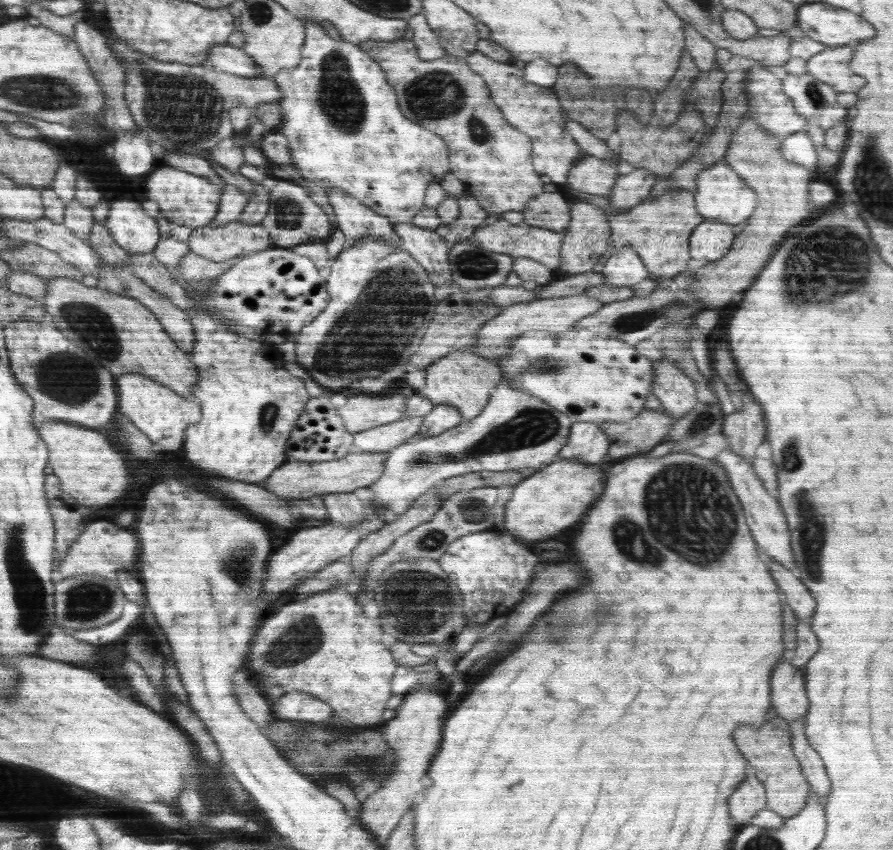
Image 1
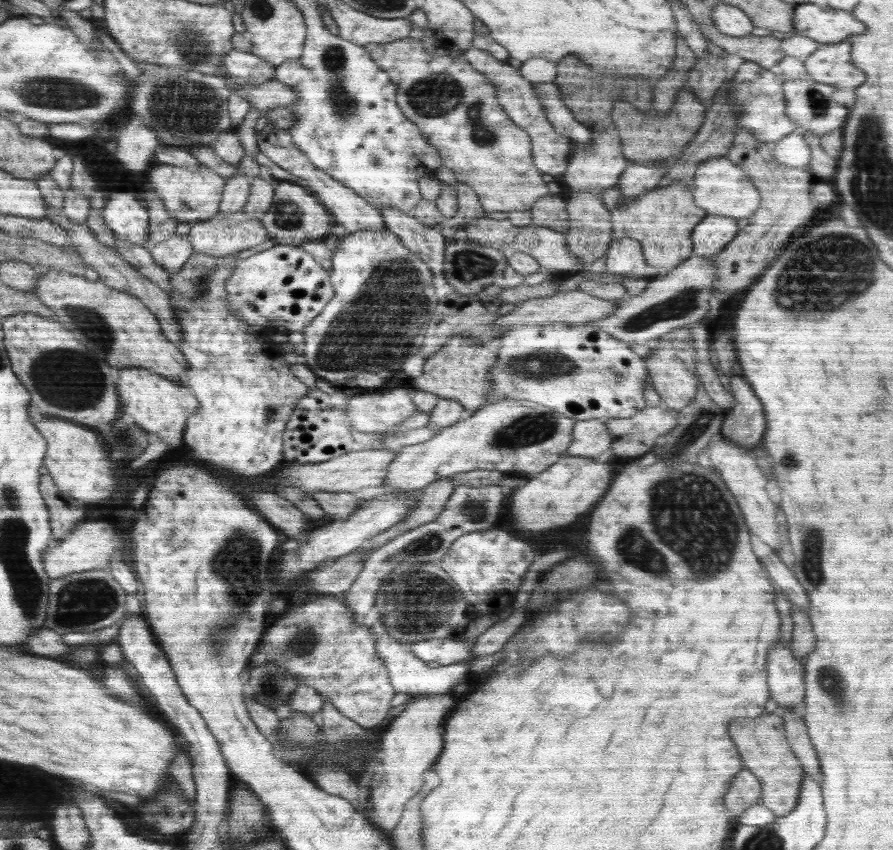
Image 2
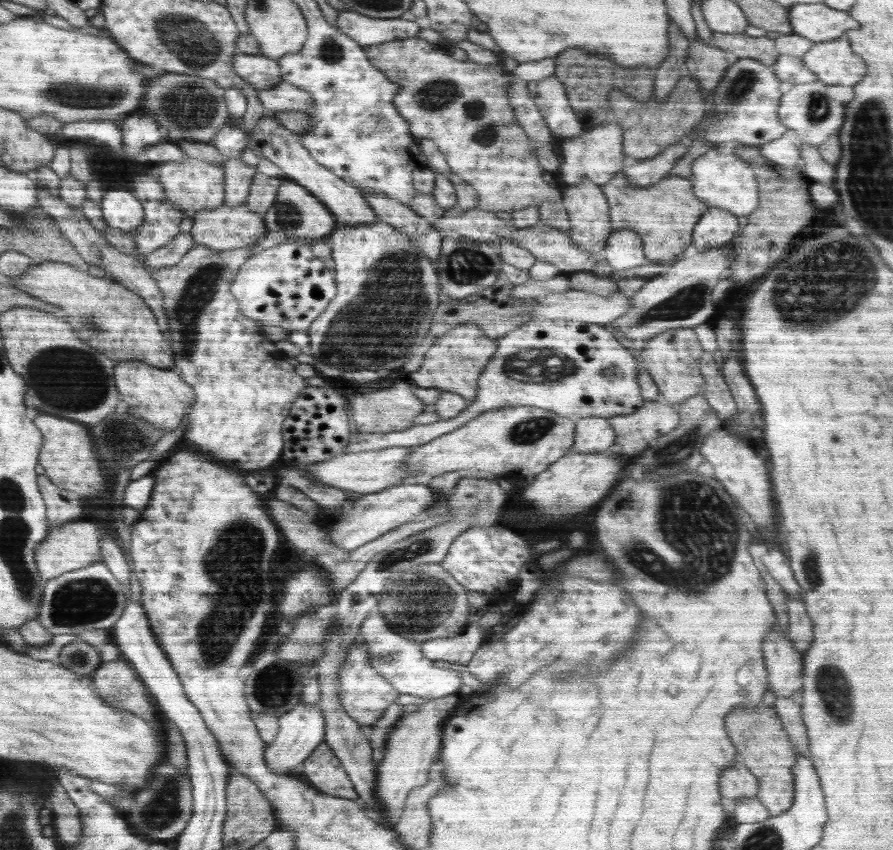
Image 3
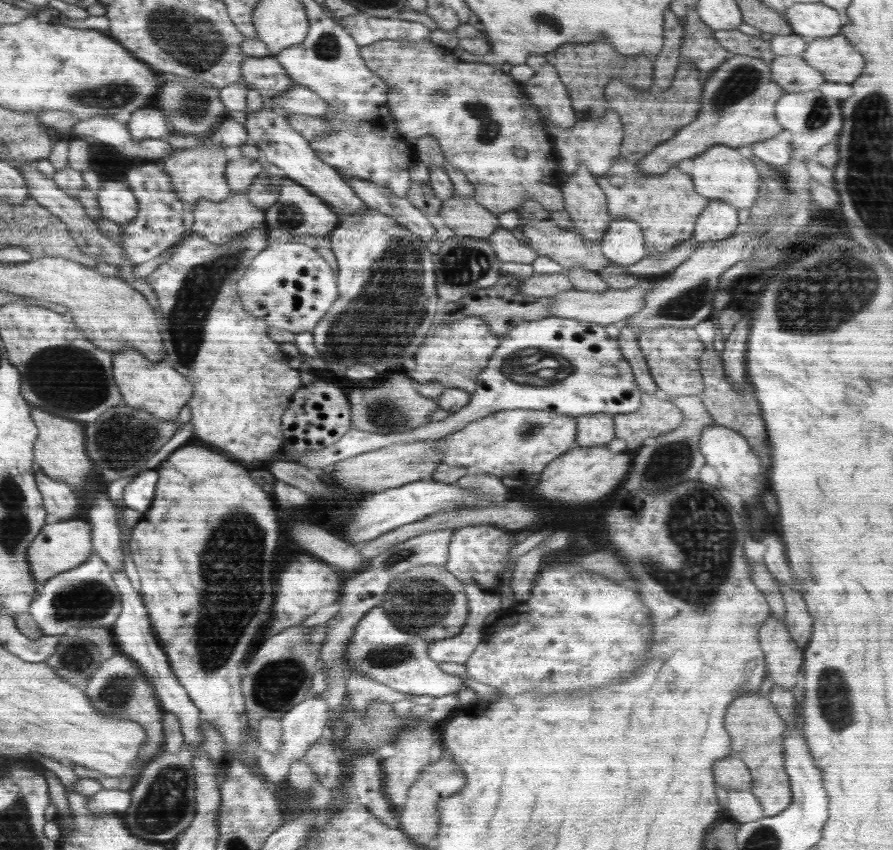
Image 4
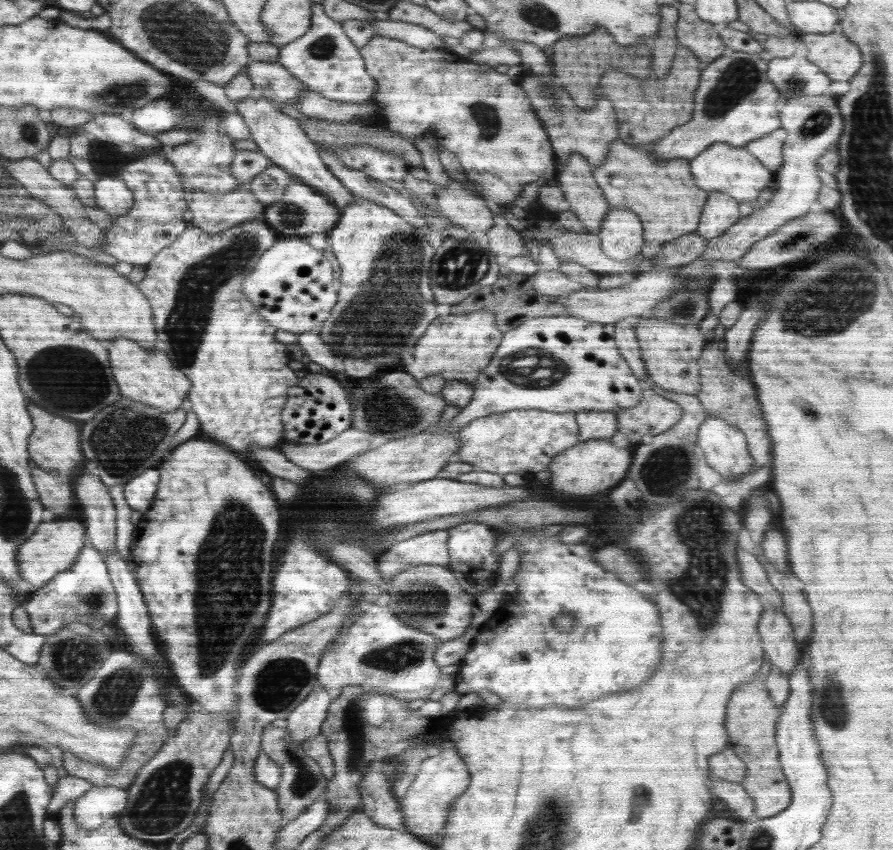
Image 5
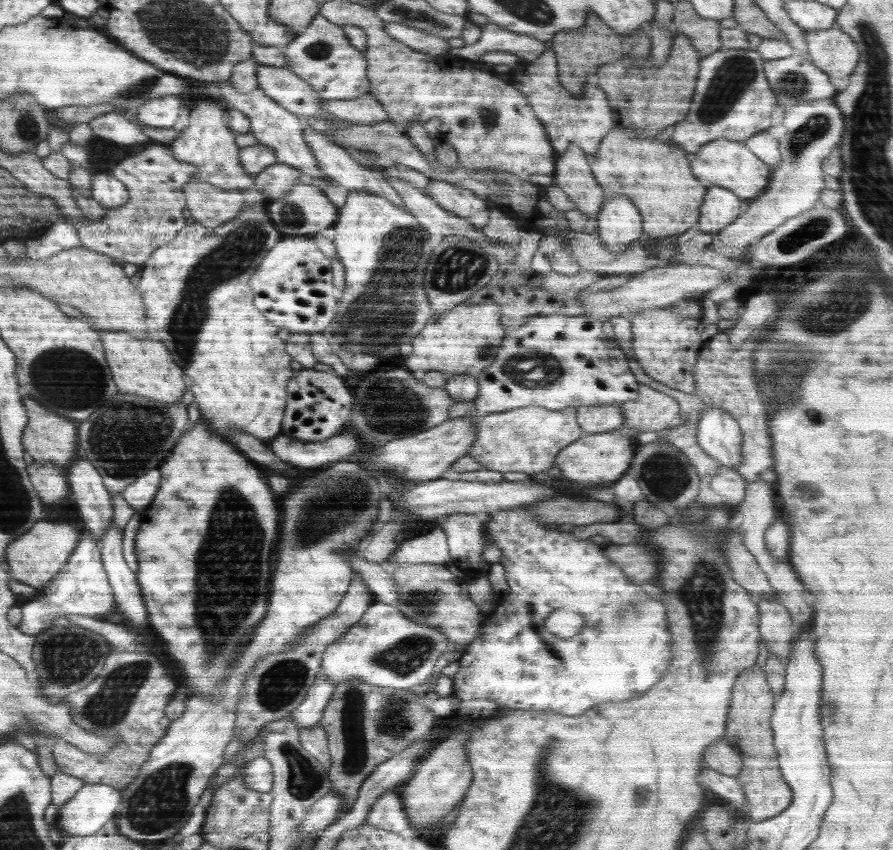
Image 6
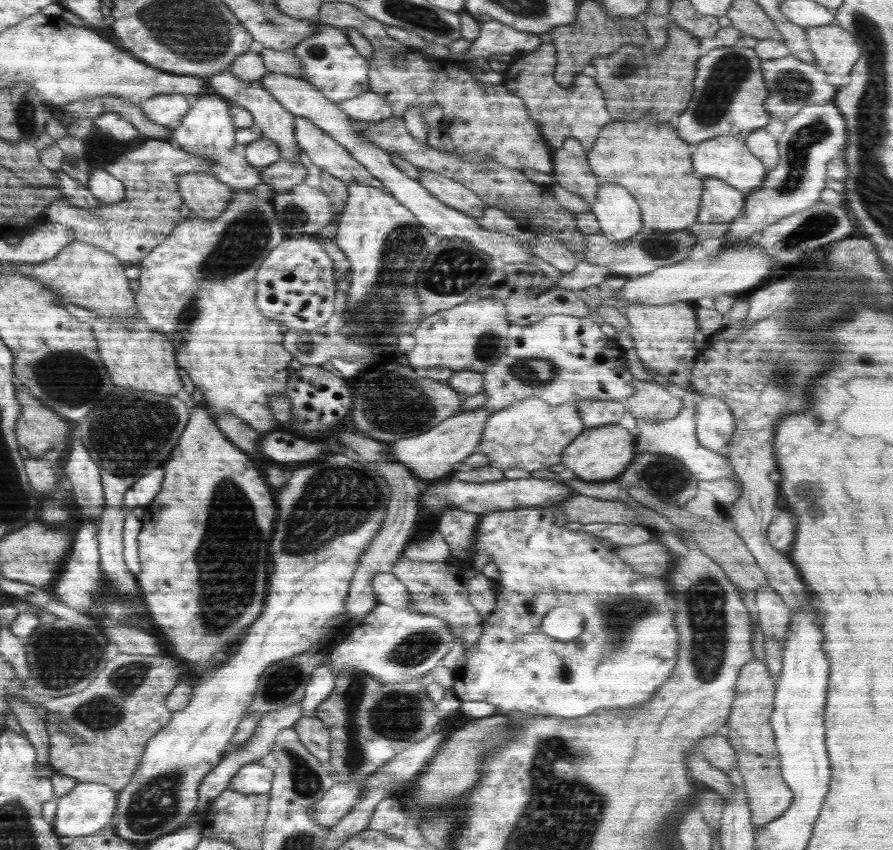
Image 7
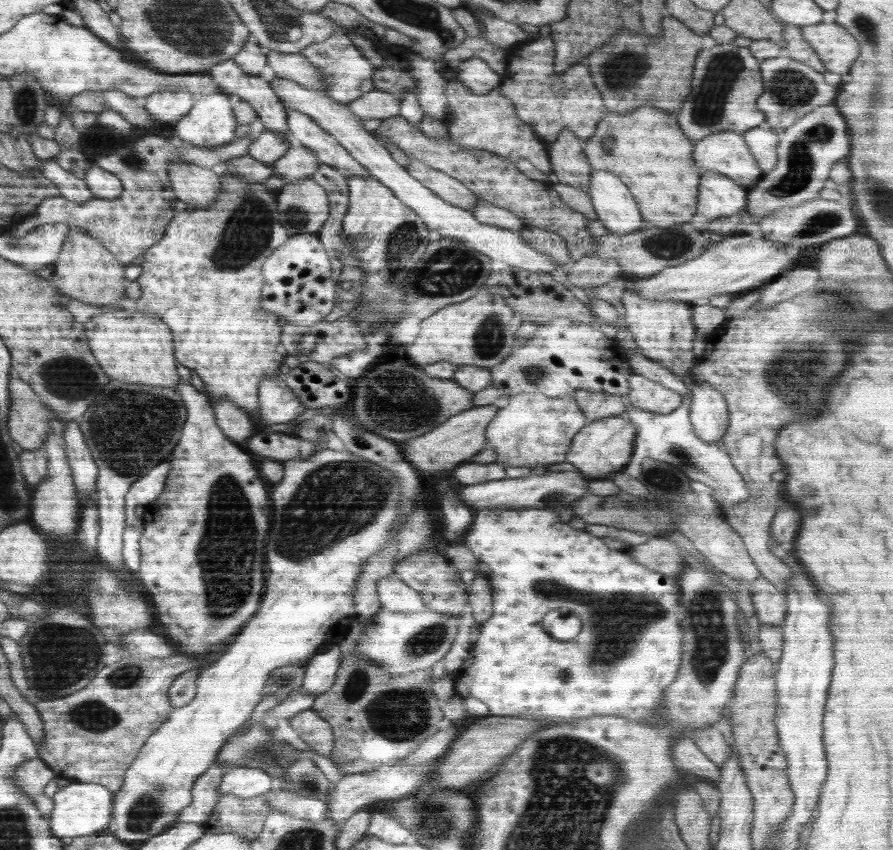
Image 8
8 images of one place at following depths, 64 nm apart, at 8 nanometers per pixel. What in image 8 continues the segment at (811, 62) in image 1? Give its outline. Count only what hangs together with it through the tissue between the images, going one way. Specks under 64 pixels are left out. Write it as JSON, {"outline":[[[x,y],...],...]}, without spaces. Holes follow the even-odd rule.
{"outline":[[[836,23],[812,24],[801,27],[804,39],[815,50],[826,71],[846,76],[852,62],[860,54],[858,42],[844,26]]]}

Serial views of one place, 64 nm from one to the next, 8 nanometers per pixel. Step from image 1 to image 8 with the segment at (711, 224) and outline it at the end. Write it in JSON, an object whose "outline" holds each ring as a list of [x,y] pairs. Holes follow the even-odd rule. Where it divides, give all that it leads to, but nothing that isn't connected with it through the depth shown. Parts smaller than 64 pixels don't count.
{"outline":[[[704,172],[698,186],[697,213],[706,220],[721,219],[745,208],[749,189],[718,172]]]}

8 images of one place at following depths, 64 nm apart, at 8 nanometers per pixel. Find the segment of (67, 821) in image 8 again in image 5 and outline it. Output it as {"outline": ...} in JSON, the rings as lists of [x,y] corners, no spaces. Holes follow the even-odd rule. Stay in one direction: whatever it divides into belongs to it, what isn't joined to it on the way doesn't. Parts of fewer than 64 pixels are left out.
{"outline":[[[94,786],[84,792],[75,804],[75,821],[80,829],[92,831],[124,812],[128,803],[127,789]]]}

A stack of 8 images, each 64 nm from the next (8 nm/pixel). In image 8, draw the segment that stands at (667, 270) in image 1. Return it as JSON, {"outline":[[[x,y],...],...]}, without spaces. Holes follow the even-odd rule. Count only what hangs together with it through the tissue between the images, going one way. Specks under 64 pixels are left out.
{"outline":[[[644,104],[628,114],[616,114],[607,111],[606,116],[598,122],[592,136],[584,141],[584,152],[593,168],[600,168],[618,176],[628,187],[630,194],[638,205],[640,218],[649,226],[670,228],[690,223],[697,213],[698,186],[700,186],[699,169],[693,159],[693,146],[696,140],[684,136],[678,118],[674,113]]]}

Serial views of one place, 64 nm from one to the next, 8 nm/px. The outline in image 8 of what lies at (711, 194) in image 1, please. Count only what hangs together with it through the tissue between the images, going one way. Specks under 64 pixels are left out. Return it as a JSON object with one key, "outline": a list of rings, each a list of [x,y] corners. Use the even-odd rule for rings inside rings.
{"outline":[[[720,131],[704,136],[693,146],[693,159],[700,175],[718,172],[747,189],[758,184],[764,175],[746,146],[743,135],[738,132]]]}

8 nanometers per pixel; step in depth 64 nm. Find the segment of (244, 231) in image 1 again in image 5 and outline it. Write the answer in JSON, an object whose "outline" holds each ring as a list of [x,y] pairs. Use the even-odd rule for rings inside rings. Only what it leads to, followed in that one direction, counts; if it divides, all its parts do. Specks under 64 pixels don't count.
{"outline":[[[246,187],[226,194],[208,194],[196,190],[189,193],[187,201],[193,213],[191,225],[202,228],[212,236],[248,220],[264,218],[265,207]]]}

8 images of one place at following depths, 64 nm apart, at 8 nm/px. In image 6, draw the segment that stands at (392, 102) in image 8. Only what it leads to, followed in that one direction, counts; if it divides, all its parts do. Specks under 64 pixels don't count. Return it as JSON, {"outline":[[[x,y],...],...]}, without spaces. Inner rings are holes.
{"outline":[[[372,94],[354,100],[327,100],[322,99],[324,112],[332,114],[334,118],[347,120],[353,124],[374,124],[388,120],[384,107]]]}

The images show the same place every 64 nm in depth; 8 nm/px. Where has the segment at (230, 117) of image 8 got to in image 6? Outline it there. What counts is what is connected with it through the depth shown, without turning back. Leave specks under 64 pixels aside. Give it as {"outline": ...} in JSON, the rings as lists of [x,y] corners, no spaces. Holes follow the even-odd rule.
{"outline":[[[199,95],[191,105],[188,126],[180,131],[180,136],[170,146],[176,160],[196,168],[189,176],[190,180],[204,180],[212,186],[220,186],[222,190],[248,189],[254,186],[254,176],[246,174],[238,162],[239,148],[235,143],[235,133],[226,128],[225,112],[226,107],[222,103]]]}

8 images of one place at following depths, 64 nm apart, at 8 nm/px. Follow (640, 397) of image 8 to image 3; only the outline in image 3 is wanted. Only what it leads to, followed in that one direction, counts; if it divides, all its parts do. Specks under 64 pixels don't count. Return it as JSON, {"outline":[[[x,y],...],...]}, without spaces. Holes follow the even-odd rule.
{"outline":[[[646,401],[636,412],[610,417],[608,422],[615,432],[615,444],[620,446],[618,454],[626,457],[640,454],[655,438],[672,432],[680,416],[677,407]]]}

